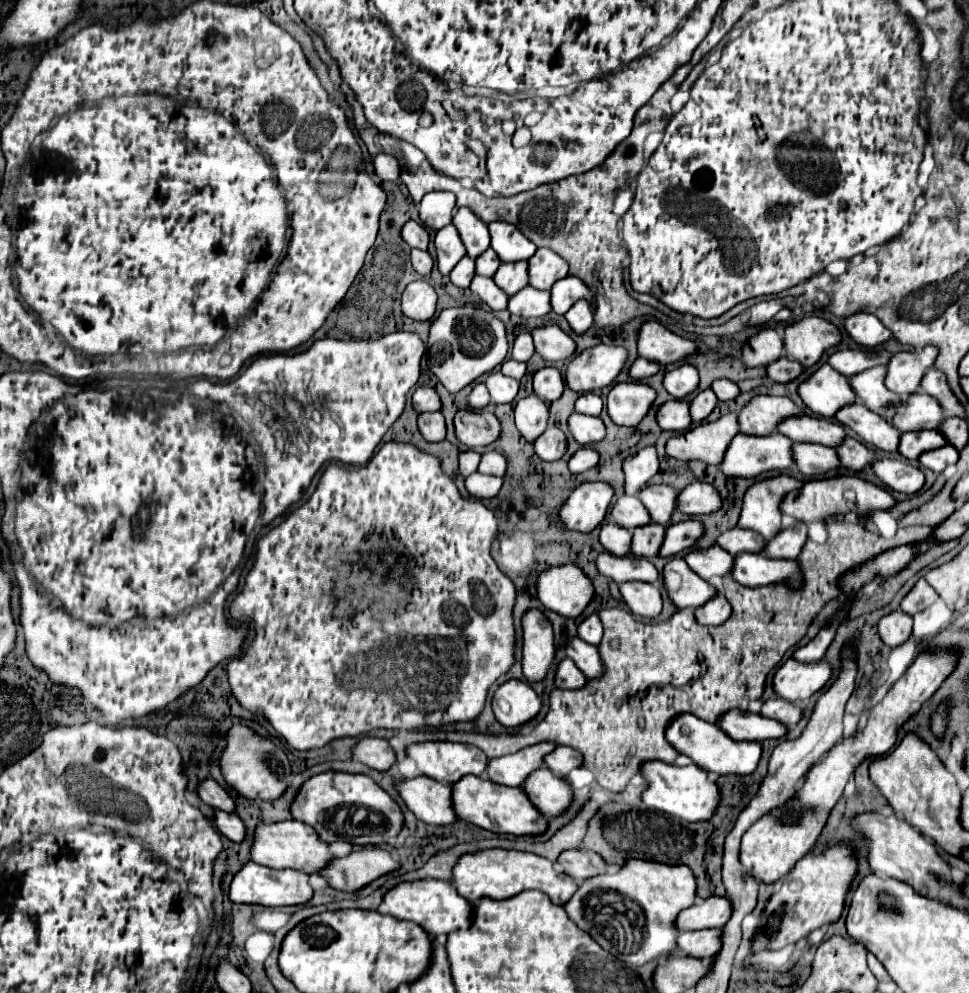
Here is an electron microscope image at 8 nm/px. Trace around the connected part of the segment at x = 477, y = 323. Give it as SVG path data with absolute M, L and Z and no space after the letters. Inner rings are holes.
M474 305L444 309L430 327L428 337L428 367L450 391L458 393L474 379L490 373L504 363L508 355L508 339L504 323L490 311Z

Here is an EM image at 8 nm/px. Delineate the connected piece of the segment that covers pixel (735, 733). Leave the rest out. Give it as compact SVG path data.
M738 709L724 713L718 721L718 727L722 727L736 741L784 739L788 735L788 727L780 721Z

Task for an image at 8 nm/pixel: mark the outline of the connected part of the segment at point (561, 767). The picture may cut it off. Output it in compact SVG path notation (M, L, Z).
M556 747L550 755L546 755L546 759L544 759L544 765L552 771L552 773L556 773L556 775L560 775L560 777L566 777L572 769L576 769L576 767L580 767L582 765L582 757L580 757L580 751L576 751L576 749L572 749L572 747Z

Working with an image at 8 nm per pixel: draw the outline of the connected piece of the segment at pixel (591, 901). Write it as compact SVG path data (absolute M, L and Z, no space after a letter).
M632 859L614 875L598 875L584 881L564 909L602 949L634 969L660 955L670 955L676 949L676 917L680 911L688 909L694 899L696 881L686 865L662 865Z

